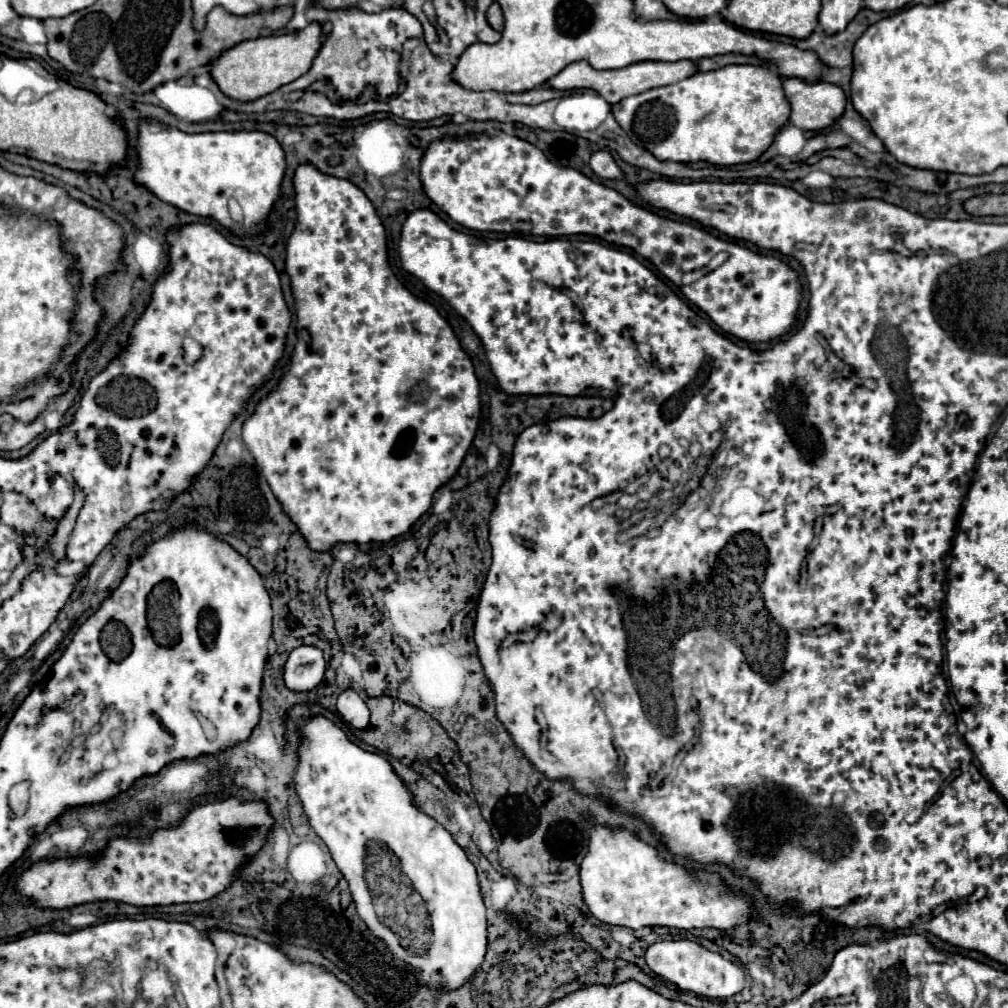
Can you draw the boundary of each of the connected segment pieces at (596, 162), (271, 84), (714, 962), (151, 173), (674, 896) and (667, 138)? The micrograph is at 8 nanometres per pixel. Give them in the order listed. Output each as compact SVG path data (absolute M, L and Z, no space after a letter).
M600 150L600 152L592 154L590 166L592 166L592 170L594 170L600 178L622 178L622 172L620 172L620 168L616 166L614 158L610 156L610 152Z
M314 22L308 24L304 30L292 34L246 40L236 44L234 48L224 50L218 58L214 58L210 62L210 74L222 90L222 94L226 94L228 98L238 102L254 102L306 74L320 50L320 38L322 28Z
M690 940L652 944L646 950L646 964L654 974L676 984L680 990L690 990L706 998L730 998L744 988L744 970L740 966Z
M142 120L140 124L140 136L138 136L138 156L140 156L140 166L136 170L136 182L140 182L142 186L146 186L152 194L156 194L160 200L188 212L188 214L198 214L202 218L214 218L220 226L232 230L238 236L256 236L266 228L266 218L270 216L274 202L278 202L282 198L282 178L286 172L286 156L282 146L278 144L278 140L266 132L204 132L204 134L186 134L180 132L178 128L168 128L168 126L160 126L160 122L156 120Z
M592 826L590 832L592 832L590 850L588 850L588 856L580 864L580 884L582 884L584 904L588 906L594 918L606 924L618 924L618 926L628 926L628 928L670 926L670 928L684 928L684 930L706 928L706 926L726 930L750 918L752 914L750 904L734 890L728 890L718 876L706 874L706 872L688 874L682 866L674 862L664 862L662 858L658 858L658 852L652 846L646 846L628 830Z
M732 64L718 68L716 72L698 72L676 84L646 90L636 96L628 96L612 106L612 114L628 138L652 152L658 160L672 162L710 162L714 166L732 166L758 160L772 144L776 132L788 124L790 104L786 100L782 78L766 66Z

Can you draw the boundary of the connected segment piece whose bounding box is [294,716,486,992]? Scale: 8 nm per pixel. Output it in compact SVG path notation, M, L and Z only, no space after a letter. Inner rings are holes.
M316 716L304 724L300 764L294 782L304 812L316 834L328 846L338 870L348 880L356 912L370 934L382 940L394 958L414 966L424 986L432 990L458 990L472 982L486 956L486 908L478 888L476 868L452 836L412 804L412 794L394 774L386 758L358 748L348 742L334 722ZM370 842L388 846L400 858L402 872L426 902L434 926L434 944L426 956L406 954L398 938L374 914L364 880L364 858Z

